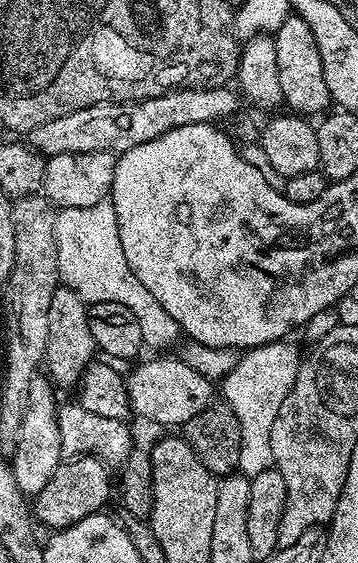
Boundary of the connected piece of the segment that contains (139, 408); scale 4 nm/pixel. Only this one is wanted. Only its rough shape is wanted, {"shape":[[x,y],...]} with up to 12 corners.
{"shape":[[180,358],[126,376],[130,411],[185,426],[216,388]]}

